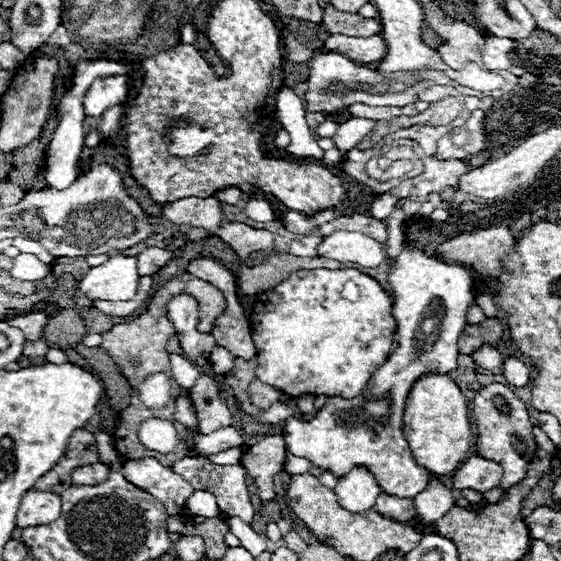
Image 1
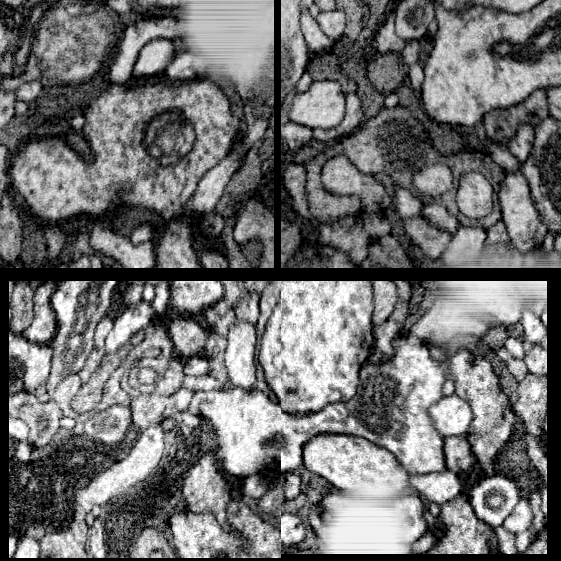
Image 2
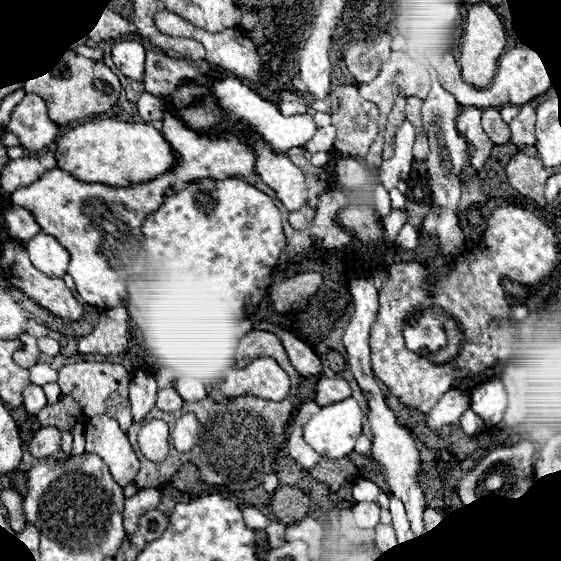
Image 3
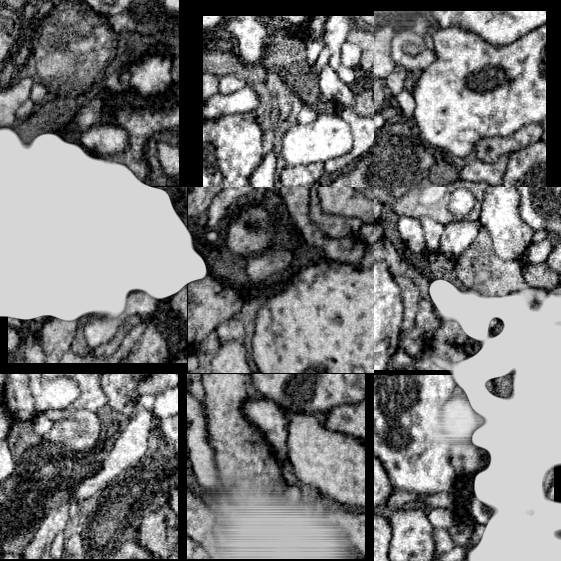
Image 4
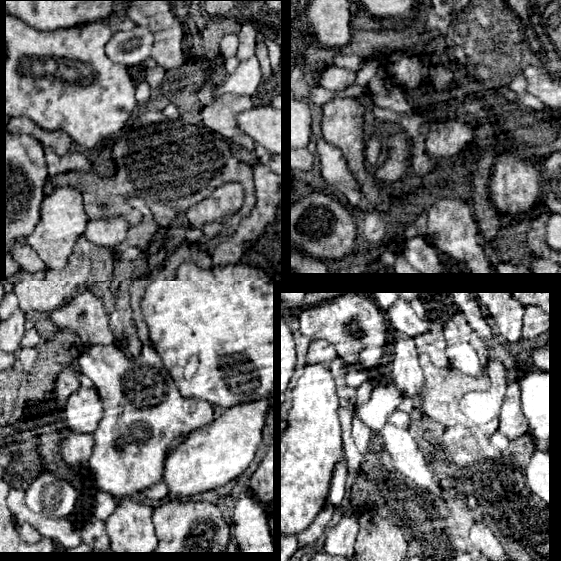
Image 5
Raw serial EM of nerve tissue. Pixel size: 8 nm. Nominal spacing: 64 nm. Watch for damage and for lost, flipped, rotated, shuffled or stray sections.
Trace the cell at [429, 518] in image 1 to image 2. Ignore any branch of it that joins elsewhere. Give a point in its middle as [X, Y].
[444, 486]

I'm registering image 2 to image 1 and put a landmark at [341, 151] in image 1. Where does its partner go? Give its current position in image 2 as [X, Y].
[148, 314]

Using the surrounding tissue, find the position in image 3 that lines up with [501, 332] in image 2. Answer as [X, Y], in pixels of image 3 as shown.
[69, 354]

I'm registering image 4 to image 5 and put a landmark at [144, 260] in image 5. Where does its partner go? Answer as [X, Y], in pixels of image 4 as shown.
[422, 254]

